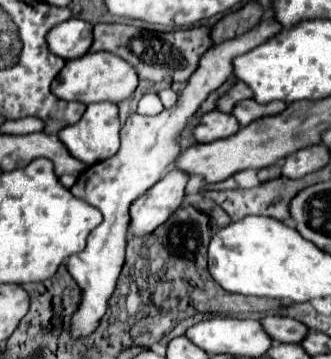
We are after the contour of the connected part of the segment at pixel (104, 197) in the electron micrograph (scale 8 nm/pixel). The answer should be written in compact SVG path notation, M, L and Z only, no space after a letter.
M266 16L248 34L210 48L200 58L200 66L190 76L188 86L180 94L176 106L162 110L156 116L132 114L120 132L120 138L122 138L120 150L114 156L110 156L108 160L102 160L102 162L88 166L78 176L78 180L70 188L70 192L76 198L98 208L102 212L102 222L90 232L86 248L78 254L68 256L68 260L66 260L66 268L68 268L70 276L76 280L76 284L82 290L78 310L74 312L72 322L70 322L72 340L82 340L82 338L90 336L92 330L98 328L102 316L106 314L108 300L116 290L116 280L118 280L122 264L124 264L130 204L136 198L140 198L156 180L160 180L162 174L166 172L168 162L172 162L172 158L176 158L176 154L180 154L180 150L182 150L180 140L182 140L182 132L188 128L188 120L200 110L202 102L228 80L228 76L232 74L232 58L256 48L260 42L266 42L268 36L280 32L280 28L282 26L276 26L276 22L272 22L272 18Z

